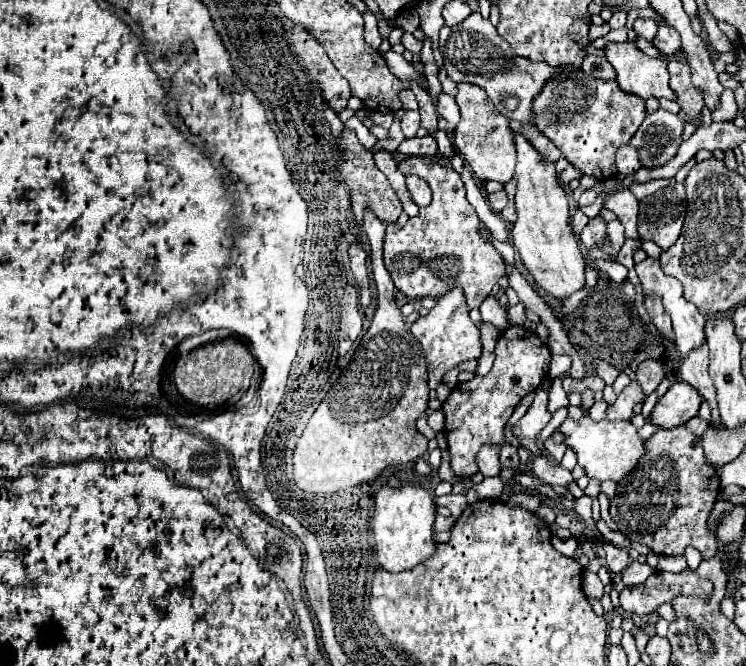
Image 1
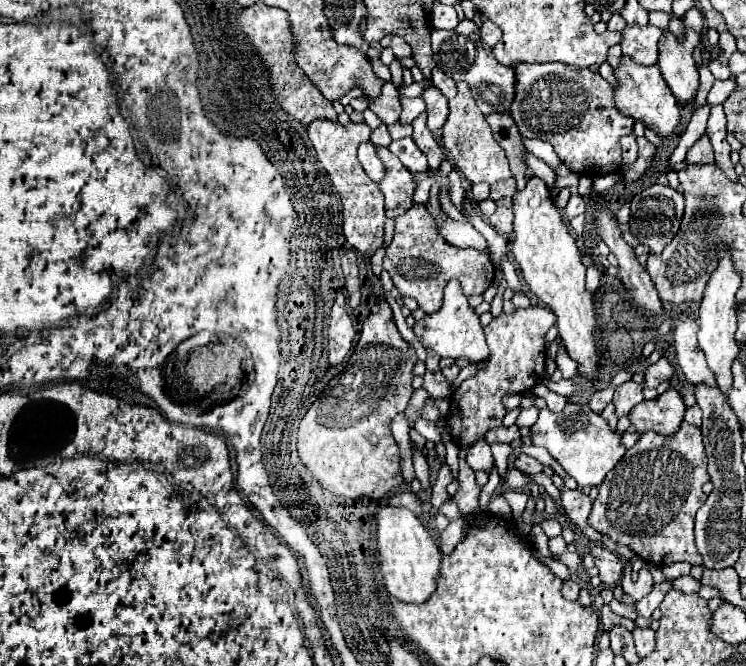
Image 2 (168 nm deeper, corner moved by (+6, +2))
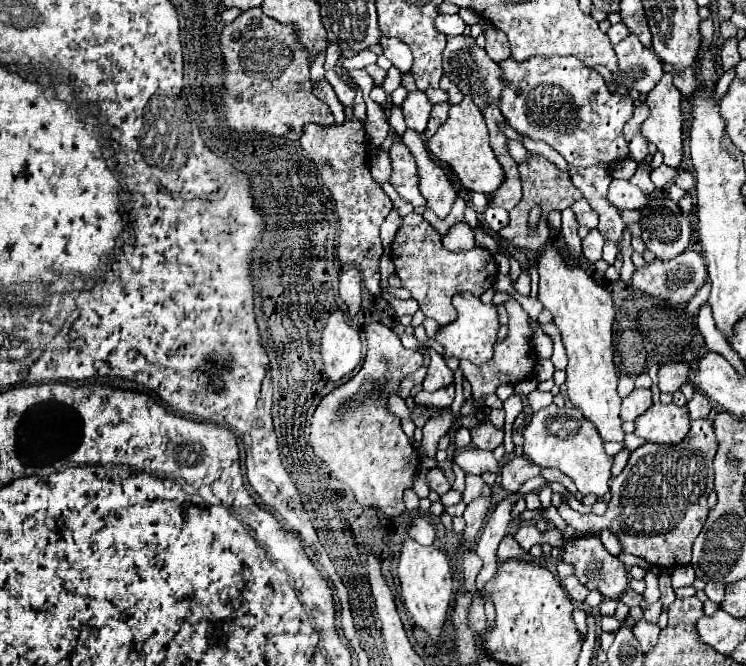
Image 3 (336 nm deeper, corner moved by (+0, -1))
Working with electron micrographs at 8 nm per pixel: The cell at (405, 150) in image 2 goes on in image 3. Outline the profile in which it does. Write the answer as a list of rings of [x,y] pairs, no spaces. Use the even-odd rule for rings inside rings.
[[[395,143],[389,149],[389,157],[391,157],[391,167],[393,167],[389,183],[395,187],[399,197],[411,203],[413,207],[425,205],[425,197],[417,191],[417,165],[409,149],[403,143]]]

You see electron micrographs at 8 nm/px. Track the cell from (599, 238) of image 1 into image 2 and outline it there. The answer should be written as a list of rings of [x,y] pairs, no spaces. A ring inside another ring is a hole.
[[[703,106],[703,108],[697,108],[695,112],[693,112],[693,118],[691,118],[691,122],[689,122],[689,126],[687,126],[687,130],[685,130],[685,134],[681,136],[681,140],[679,140],[679,144],[677,144],[677,148],[673,150],[673,154],[671,154],[671,158],[667,160],[667,170],[671,170],[675,164],[679,164],[679,162],[683,162],[685,160],[685,154],[687,154],[687,150],[705,134],[705,128],[707,128],[707,118],[709,118],[709,106]]]

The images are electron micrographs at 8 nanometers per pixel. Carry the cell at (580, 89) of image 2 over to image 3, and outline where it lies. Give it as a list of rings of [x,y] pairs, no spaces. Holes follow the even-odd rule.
[[[513,57],[499,61],[501,79],[505,87],[501,89],[499,109],[507,123],[521,135],[531,139],[541,139],[549,143],[569,165],[573,167],[589,167],[589,165],[605,165],[611,167],[617,161],[625,159],[629,149],[623,137],[623,125],[633,115],[633,99],[629,95],[611,95],[603,77],[595,71],[585,67],[579,59],[573,57],[529,57],[527,61],[515,61]]]

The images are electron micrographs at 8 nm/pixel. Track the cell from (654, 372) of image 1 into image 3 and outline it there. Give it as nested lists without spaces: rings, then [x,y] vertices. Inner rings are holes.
[[[669,363],[659,367],[659,389],[661,393],[675,393],[689,375],[689,367],[685,363]]]

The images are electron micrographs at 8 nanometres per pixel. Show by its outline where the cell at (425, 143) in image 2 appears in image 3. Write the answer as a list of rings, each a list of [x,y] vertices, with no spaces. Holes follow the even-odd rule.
[[[405,131],[403,143],[409,147],[411,155],[417,163],[417,177],[419,177],[419,191],[427,199],[427,205],[421,207],[421,214],[426,210],[433,211],[439,219],[445,219],[455,203],[455,189],[447,179],[445,171],[431,159],[429,151],[425,151],[423,135],[415,131]]]

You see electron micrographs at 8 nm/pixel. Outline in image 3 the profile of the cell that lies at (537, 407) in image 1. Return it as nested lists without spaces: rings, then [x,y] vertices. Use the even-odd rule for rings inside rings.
[[[479,423],[477,427],[471,429],[471,441],[477,449],[487,449],[493,451],[497,445],[503,443],[503,429],[497,429],[495,425]]]

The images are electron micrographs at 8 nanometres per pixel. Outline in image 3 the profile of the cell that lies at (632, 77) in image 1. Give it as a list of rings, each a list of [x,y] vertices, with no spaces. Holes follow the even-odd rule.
[[[665,73],[661,77],[661,81],[649,91],[649,95],[645,97],[645,105],[649,105],[651,115],[643,123],[641,133],[651,143],[657,145],[657,149],[665,157],[665,165],[669,165],[673,169],[679,169],[681,161],[683,161],[683,115],[681,115],[681,93],[675,89],[671,73]]]

